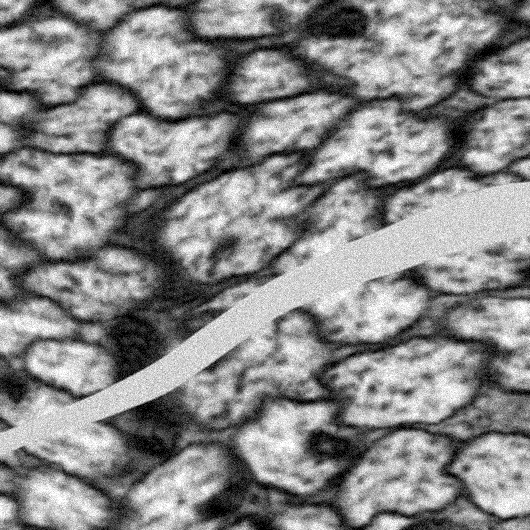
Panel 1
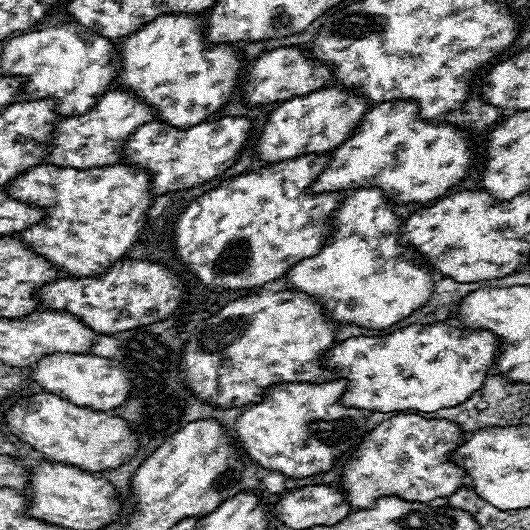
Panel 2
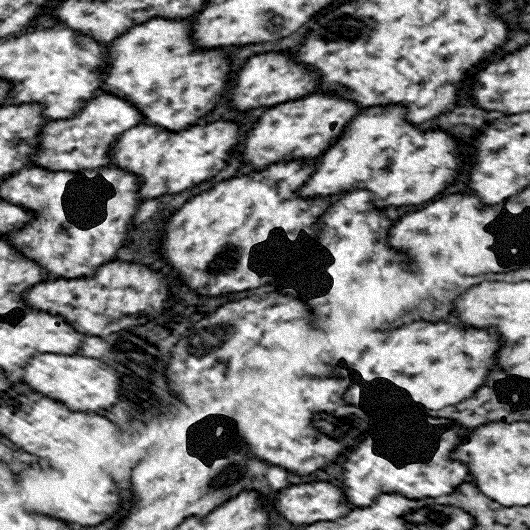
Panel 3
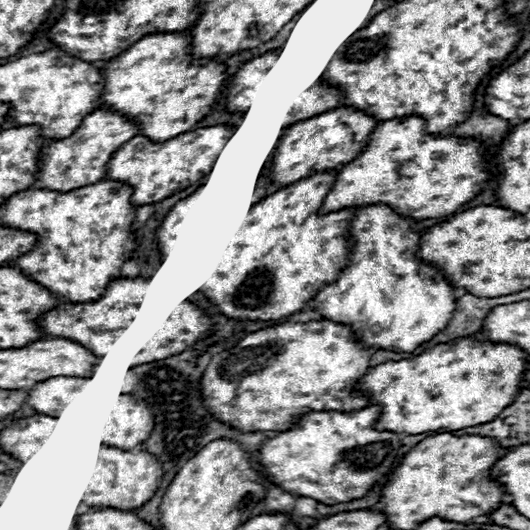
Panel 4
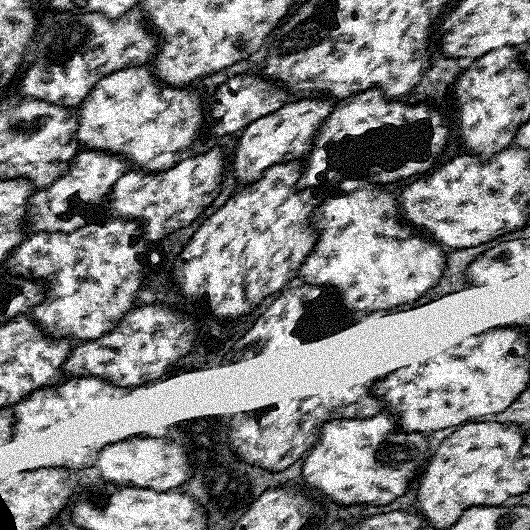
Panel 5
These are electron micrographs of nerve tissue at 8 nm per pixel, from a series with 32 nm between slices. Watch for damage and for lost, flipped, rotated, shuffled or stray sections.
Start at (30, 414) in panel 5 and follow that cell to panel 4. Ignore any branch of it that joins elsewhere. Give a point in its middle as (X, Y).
(15, 369)

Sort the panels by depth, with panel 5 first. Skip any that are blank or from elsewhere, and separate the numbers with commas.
5, 1, 3, 2, 4

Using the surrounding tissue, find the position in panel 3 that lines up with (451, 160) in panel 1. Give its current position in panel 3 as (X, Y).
(454, 184)

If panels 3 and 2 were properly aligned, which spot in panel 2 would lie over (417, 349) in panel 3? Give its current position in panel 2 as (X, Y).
(411, 352)

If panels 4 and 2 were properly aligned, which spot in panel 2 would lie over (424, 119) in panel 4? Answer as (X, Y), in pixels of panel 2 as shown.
(422, 103)

